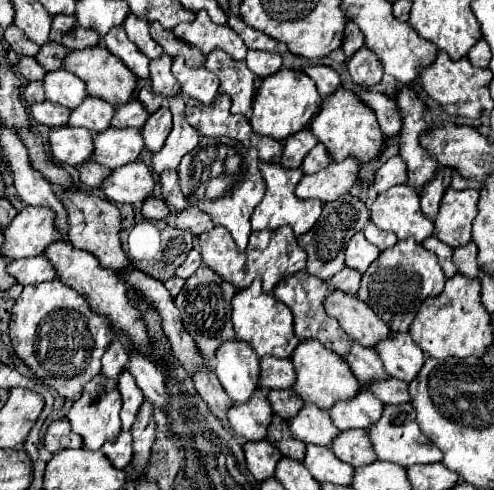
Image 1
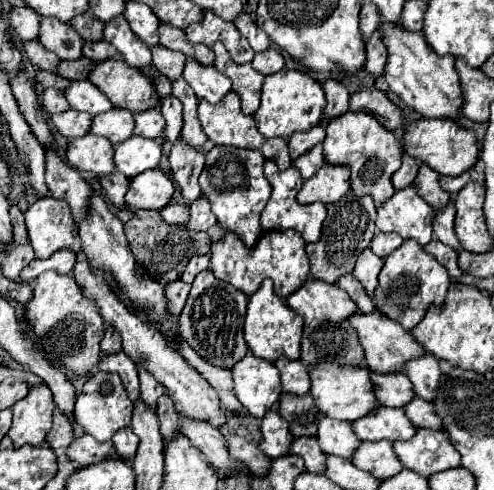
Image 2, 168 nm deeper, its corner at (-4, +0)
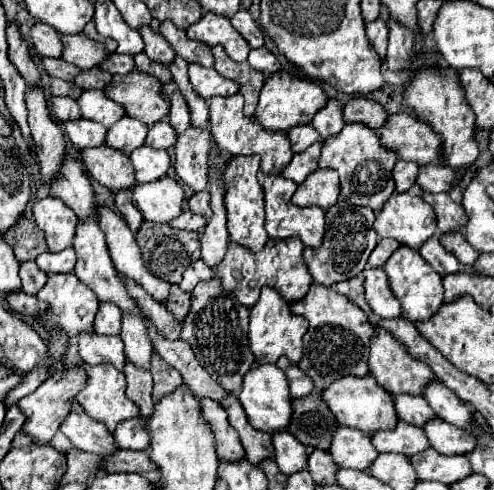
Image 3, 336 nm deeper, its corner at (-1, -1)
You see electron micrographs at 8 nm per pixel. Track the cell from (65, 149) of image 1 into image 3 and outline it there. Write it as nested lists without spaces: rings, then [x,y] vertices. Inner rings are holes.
[[[108,145],[88,147],[80,151],[80,161],[96,181],[112,191],[134,185],[132,167],[128,167],[128,157],[124,151],[116,151]]]

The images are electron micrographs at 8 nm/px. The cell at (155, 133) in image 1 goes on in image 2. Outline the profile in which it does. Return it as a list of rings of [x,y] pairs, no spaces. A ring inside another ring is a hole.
[[[169,94],[167,98],[161,100],[161,112],[167,120],[167,128],[165,128],[165,140],[175,144],[181,136],[181,128],[183,128],[183,106],[179,102],[179,98],[175,98],[173,94]]]

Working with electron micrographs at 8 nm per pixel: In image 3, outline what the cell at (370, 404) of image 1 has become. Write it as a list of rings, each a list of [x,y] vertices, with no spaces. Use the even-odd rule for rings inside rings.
[[[398,421],[394,429],[376,431],[372,435],[372,445],[380,453],[402,453],[406,457],[430,447],[420,427],[412,427],[410,423],[404,423],[404,421]]]

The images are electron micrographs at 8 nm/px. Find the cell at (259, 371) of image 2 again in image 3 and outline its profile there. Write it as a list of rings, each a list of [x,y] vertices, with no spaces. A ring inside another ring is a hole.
[[[264,363],[264,365],[254,365],[246,375],[244,375],[244,381],[242,381],[242,387],[240,387],[240,393],[238,393],[238,399],[248,415],[248,421],[252,427],[260,429],[260,431],[280,431],[280,429],[286,429],[288,421],[290,421],[290,415],[292,415],[292,405],[290,405],[290,389],[288,389],[288,381],[286,381],[286,375],[282,373],[282,369],[278,369],[276,365],[270,365],[270,363]]]

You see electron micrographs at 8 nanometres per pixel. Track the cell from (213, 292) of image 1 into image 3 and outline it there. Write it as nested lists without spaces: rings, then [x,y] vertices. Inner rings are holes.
[[[218,279],[200,281],[192,291],[190,311],[182,321],[180,339],[188,341],[196,353],[200,365],[226,389],[240,389],[240,379],[244,371],[250,371],[254,365],[254,355],[248,347],[248,307],[238,303],[234,295],[220,287]]]

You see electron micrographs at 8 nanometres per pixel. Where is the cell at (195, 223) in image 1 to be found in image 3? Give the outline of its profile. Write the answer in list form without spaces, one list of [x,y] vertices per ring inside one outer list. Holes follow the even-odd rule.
[[[204,189],[200,193],[194,193],[190,199],[188,199],[188,207],[192,213],[196,215],[202,215],[206,221],[212,217],[212,209],[210,209],[210,191]]]

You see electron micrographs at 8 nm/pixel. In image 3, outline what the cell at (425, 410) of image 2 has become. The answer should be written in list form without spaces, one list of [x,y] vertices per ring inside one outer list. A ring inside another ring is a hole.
[[[440,417],[428,419],[422,429],[428,435],[430,445],[444,455],[462,455],[476,447],[476,439],[472,433],[460,427],[452,427],[452,423],[446,423]]]

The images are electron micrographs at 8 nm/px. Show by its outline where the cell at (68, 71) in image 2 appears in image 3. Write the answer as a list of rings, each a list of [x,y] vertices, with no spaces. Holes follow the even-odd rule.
[[[92,67],[88,71],[80,71],[74,77],[74,83],[82,89],[104,89],[106,83],[112,81],[112,75],[100,67]]]

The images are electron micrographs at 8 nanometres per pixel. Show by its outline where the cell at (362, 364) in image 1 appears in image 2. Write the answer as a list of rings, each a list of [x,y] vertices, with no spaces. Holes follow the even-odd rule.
[[[371,372],[371,382],[375,386],[375,396],[383,406],[389,408],[403,408],[411,398],[415,398],[411,380],[401,374],[377,374]]]

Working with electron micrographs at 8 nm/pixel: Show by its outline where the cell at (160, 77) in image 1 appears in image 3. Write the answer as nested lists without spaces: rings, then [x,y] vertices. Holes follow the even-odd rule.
[[[142,27],[140,29],[140,35],[142,35],[142,39],[144,39],[144,53],[152,59],[152,61],[156,61],[156,63],[160,63],[160,65],[164,65],[164,67],[168,67],[172,61],[174,61],[174,57],[176,57],[176,53],[172,51],[172,47],[168,45],[168,41],[164,39],[164,37],[160,37],[160,33],[156,31],[156,29],[152,29],[152,27]]]

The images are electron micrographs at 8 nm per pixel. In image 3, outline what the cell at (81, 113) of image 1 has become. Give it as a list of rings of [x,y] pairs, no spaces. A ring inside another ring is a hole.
[[[124,115],[122,119],[118,119],[106,133],[106,145],[120,149],[124,153],[144,145],[148,133],[148,125],[140,123],[138,119],[130,119],[128,115]]]

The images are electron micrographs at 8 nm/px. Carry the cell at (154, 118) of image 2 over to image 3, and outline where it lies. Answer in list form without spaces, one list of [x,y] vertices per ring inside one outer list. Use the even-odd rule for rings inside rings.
[[[158,121],[148,127],[146,135],[146,145],[156,147],[156,149],[168,149],[176,143],[176,131],[170,127],[168,121]]]

